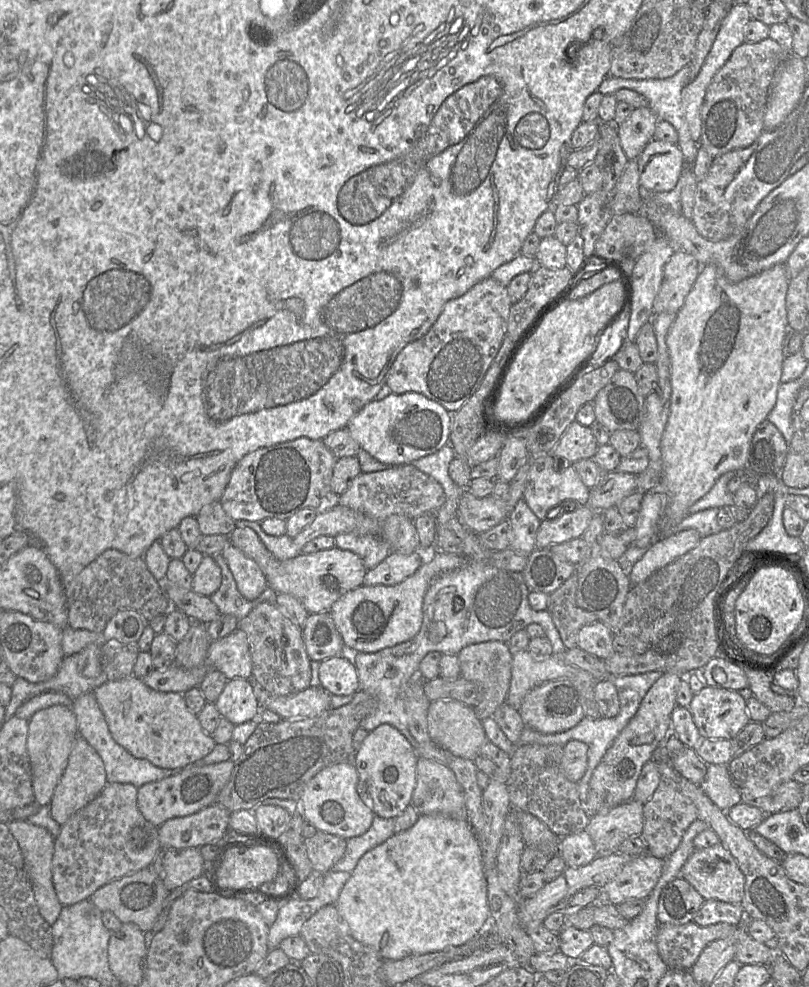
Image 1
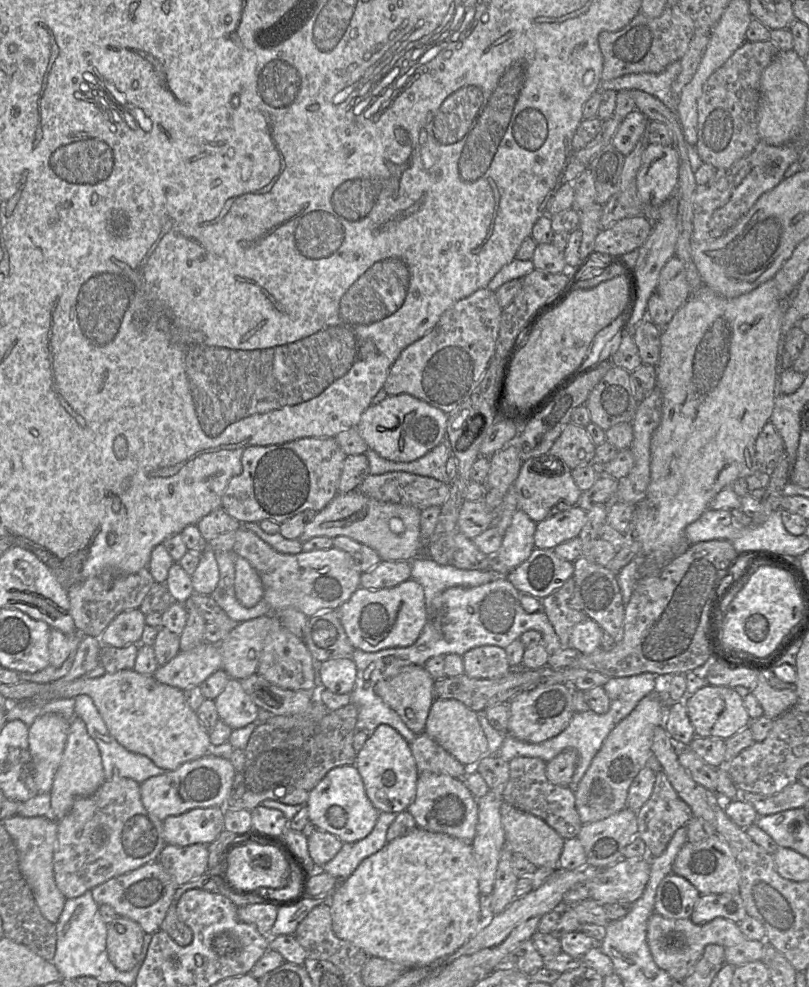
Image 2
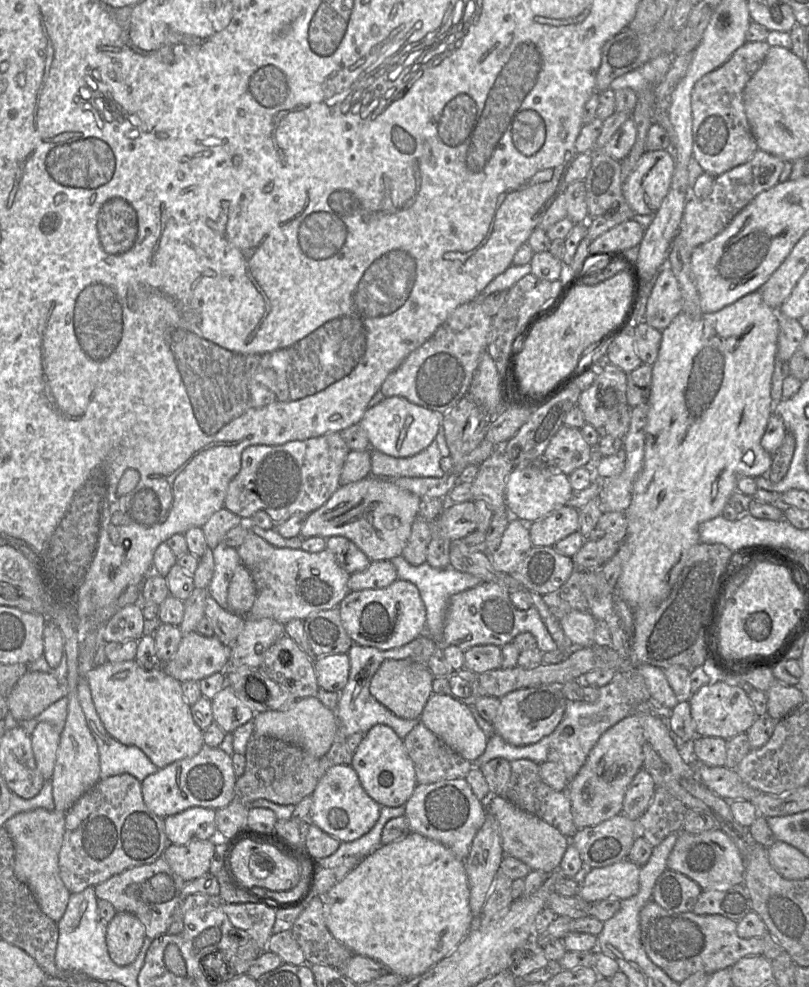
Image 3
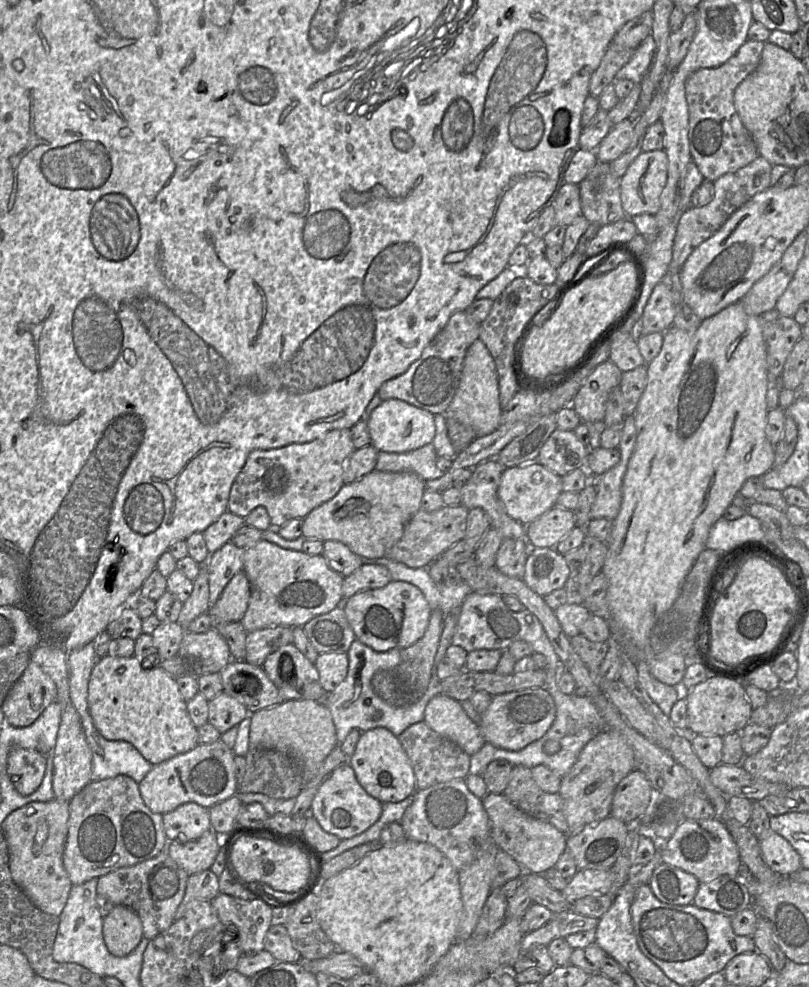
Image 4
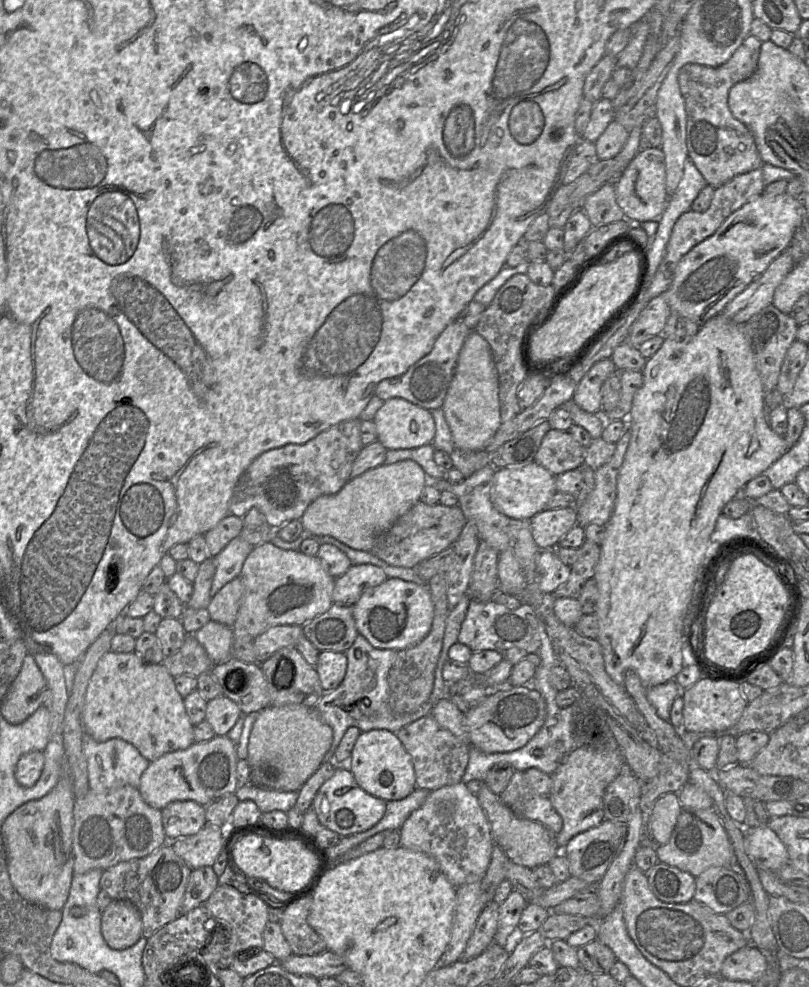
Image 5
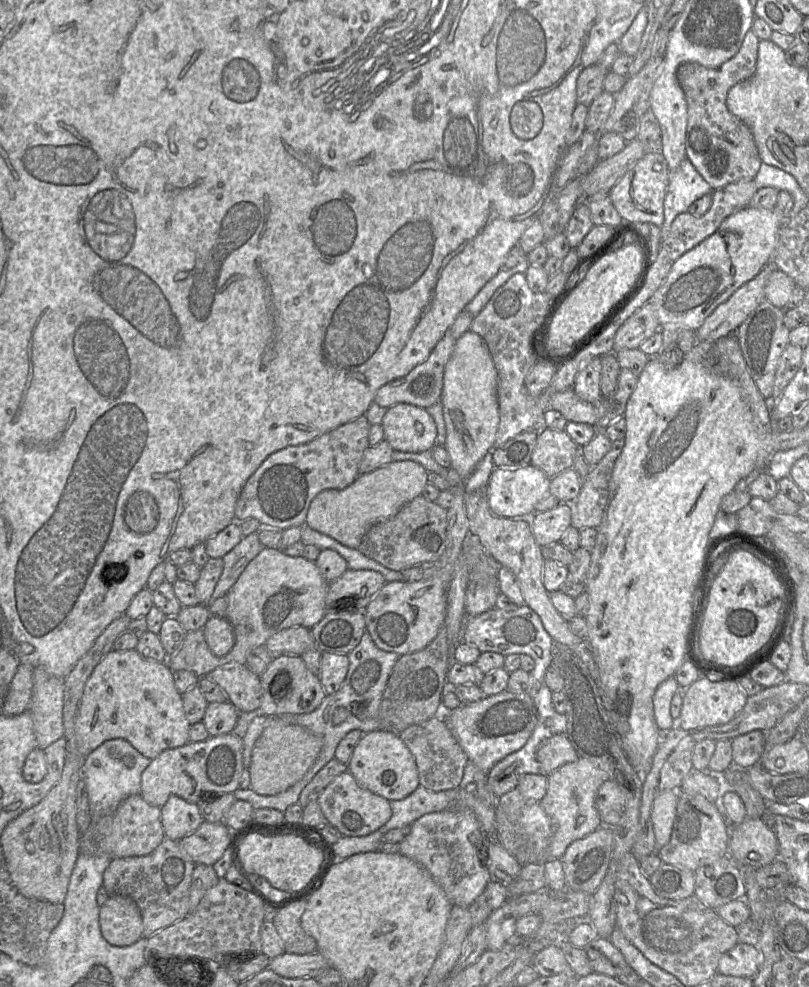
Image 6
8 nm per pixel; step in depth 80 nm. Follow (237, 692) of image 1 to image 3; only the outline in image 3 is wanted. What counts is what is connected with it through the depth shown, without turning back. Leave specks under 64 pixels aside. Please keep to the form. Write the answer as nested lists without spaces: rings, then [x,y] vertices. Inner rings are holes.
[[[227,684],[211,701],[213,722],[217,723],[226,733],[232,733],[236,728],[251,721],[255,715],[255,712],[238,698]]]

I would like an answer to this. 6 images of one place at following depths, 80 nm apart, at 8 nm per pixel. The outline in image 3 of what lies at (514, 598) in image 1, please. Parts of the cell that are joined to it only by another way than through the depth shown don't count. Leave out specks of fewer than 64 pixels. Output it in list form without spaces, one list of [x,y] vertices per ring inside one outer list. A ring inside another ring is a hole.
[[[483,582],[450,598],[443,637],[436,644],[437,649],[456,646],[464,652],[479,645],[491,644],[502,647],[523,632],[529,632],[535,637],[536,646],[542,652],[558,649],[535,607],[531,606],[528,610],[517,609],[511,602],[510,592],[506,588],[494,582]],[[424,633],[415,638],[410,643],[399,648],[389,650],[379,650],[374,647],[361,646],[353,643],[348,651],[350,660],[349,678],[346,686],[340,692],[340,699],[336,707],[335,714],[340,727],[343,727],[343,733],[347,739],[356,732],[367,733],[374,725],[384,724],[391,727],[402,740],[408,733],[420,723],[418,719],[403,719],[396,716],[388,708],[376,700],[370,693],[370,683],[372,677],[385,660],[402,660],[420,655],[422,649],[422,639],[425,639]]]

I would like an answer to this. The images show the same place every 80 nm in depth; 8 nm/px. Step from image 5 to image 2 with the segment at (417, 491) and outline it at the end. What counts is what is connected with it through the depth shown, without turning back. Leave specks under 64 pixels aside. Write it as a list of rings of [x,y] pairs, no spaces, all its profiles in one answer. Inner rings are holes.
[[[357,490],[349,491],[347,493],[337,493],[332,501],[325,506],[322,510],[316,513],[313,520],[308,523],[303,532],[301,533],[299,540],[303,543],[314,537],[327,536],[334,538],[339,535],[344,535],[354,539],[357,542],[367,545],[375,550],[381,560],[405,560],[409,561],[414,557],[423,557],[424,548],[422,550],[422,536],[420,531],[420,510],[414,506],[381,502],[367,496],[364,496]],[[392,518],[398,518],[403,522],[404,530],[402,533],[395,533],[390,528],[390,520]]]

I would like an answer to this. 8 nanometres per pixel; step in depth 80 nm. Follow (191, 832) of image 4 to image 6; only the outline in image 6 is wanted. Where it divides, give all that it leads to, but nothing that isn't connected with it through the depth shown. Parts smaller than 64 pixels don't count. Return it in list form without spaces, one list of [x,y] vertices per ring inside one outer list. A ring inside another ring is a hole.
[[[170,795],[160,809],[165,837],[173,841],[193,833],[203,822],[198,804],[176,795]]]

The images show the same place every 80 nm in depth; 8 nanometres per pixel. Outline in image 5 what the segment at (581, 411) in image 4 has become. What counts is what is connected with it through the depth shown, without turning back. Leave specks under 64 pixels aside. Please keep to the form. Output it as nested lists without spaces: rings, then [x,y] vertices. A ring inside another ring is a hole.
[[[611,359],[595,363],[583,376],[573,395],[573,401],[584,411],[601,414],[601,387],[617,370]]]

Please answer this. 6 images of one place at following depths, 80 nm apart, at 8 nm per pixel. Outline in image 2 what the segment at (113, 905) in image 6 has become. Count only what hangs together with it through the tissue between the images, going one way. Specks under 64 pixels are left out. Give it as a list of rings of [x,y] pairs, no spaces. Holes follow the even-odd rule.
[[[122,916],[107,924],[107,953],[110,962],[119,971],[130,971],[139,960],[144,944],[141,926]]]

